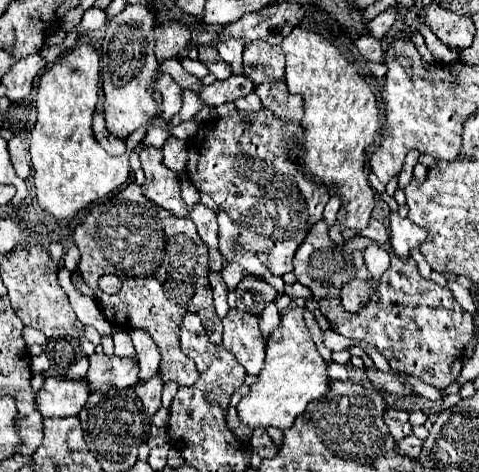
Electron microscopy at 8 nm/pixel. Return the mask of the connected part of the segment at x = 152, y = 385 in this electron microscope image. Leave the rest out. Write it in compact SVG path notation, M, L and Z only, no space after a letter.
M153 376L151 380L147 382L141 382L135 392L139 396L139 400L143 402L143 408L145 408L145 414L149 418L153 418L153 414L161 408L161 390L163 390L163 382L161 382L161 376Z

